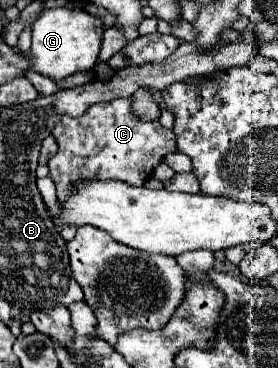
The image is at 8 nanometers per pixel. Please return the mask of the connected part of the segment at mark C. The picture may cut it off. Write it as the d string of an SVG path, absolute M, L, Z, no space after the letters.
M114 98L110 102L104 102L102 108L88 108L82 116L72 118L68 114L62 116L62 120L54 126L52 136L58 142L58 152L50 158L50 178L56 184L58 202L64 204L70 198L70 192L74 192L74 186L82 180L120 180L132 186L144 186L144 182L150 178L152 170L164 160L166 154L176 152L176 136L172 130L164 128L158 120L140 120L132 112L134 98Z

